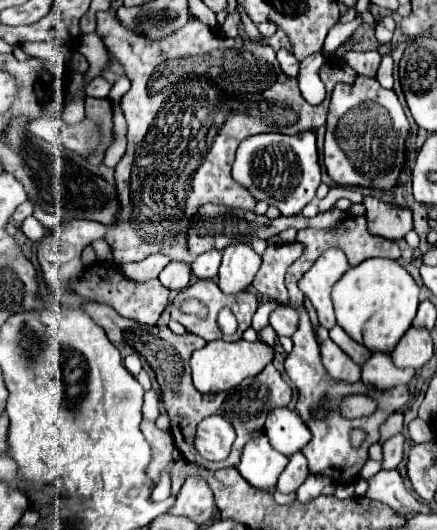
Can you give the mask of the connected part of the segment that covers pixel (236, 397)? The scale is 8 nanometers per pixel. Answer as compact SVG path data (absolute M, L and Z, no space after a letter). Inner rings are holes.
M86 303L84 309L104 329L106 337L114 345L120 343L120 341L128 343L132 349L136 349L140 355L144 355L148 365L154 369L156 381L158 381L160 391L162 391L162 403L164 403L164 409L170 417L170 425L172 425L170 433L174 437L174 445L178 447L182 457L190 463L196 461L196 465L206 467L206 469L222 469L222 467L238 465L240 455L242 455L242 447L246 445L246 441L264 433L264 421L266 421L268 411L274 409L274 407L286 407L292 399L290 385L282 379L282 375L276 371L274 365L268 365L256 377L250 377L250 379L242 381L230 393L204 395L194 387L192 377L190 377L190 357L196 351L196 335L188 333L188 335L180 337L180 335L172 333L168 325L142 325L142 323L136 323L132 319L124 319L124 317L116 315L114 309L110 309L108 305L102 305L102 303ZM208 415L228 415L228 421L236 429L236 441L232 445L230 457L224 459L224 461L218 461L218 463L204 461L194 451L194 431L196 431L198 423L202 419L206 419Z

